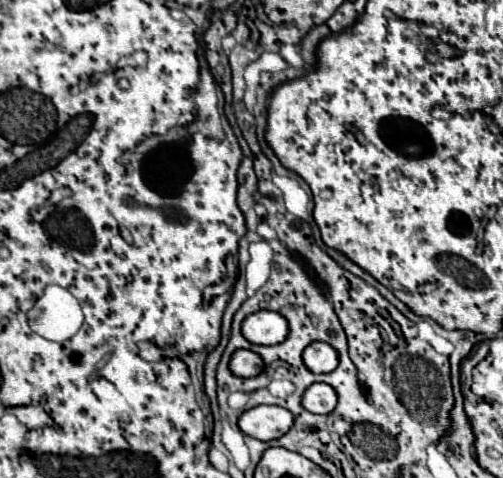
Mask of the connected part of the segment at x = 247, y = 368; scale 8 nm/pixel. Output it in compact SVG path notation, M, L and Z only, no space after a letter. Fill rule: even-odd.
M236 350L230 358L228 368L238 378L254 378L264 370L264 362L252 350Z

